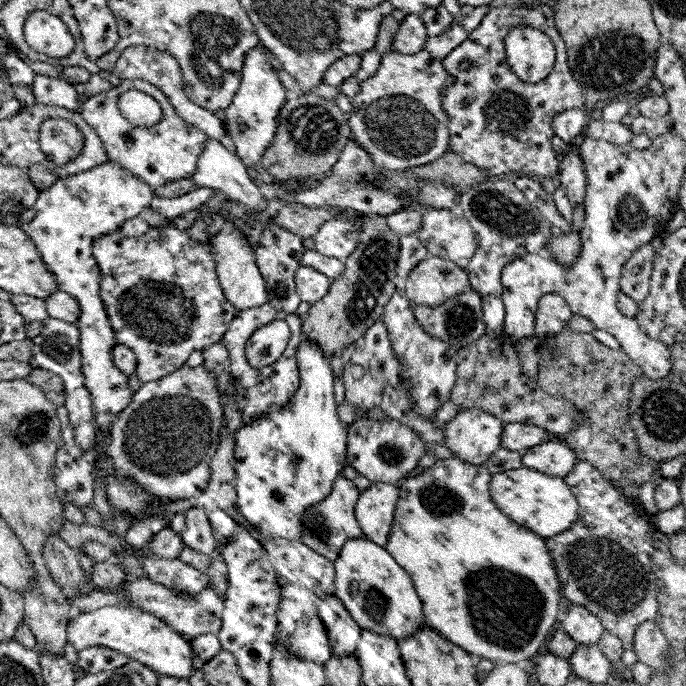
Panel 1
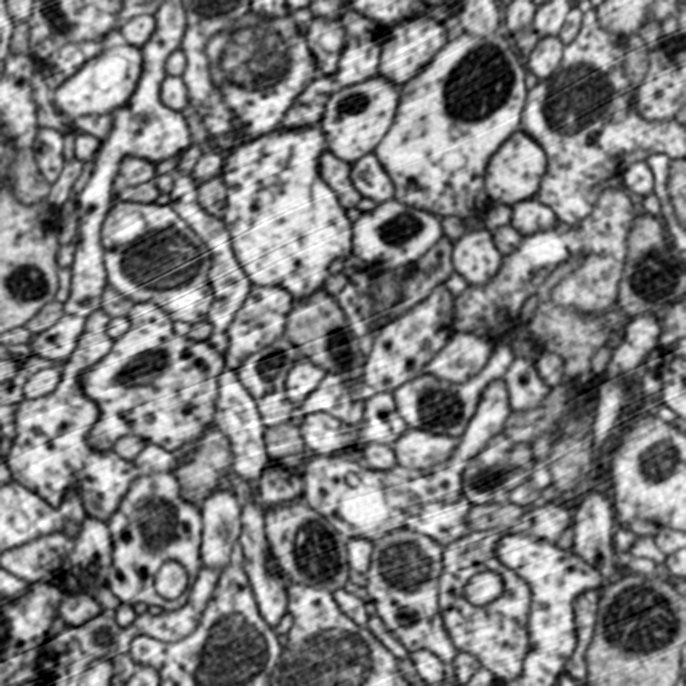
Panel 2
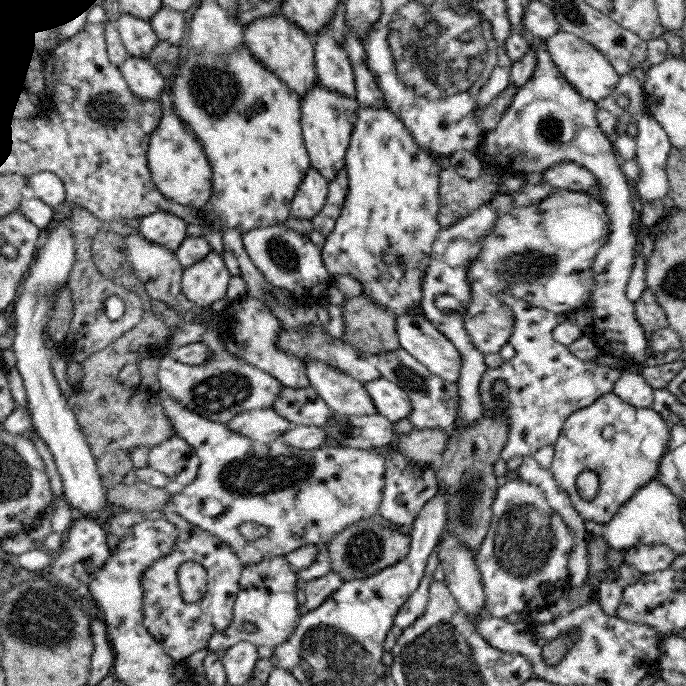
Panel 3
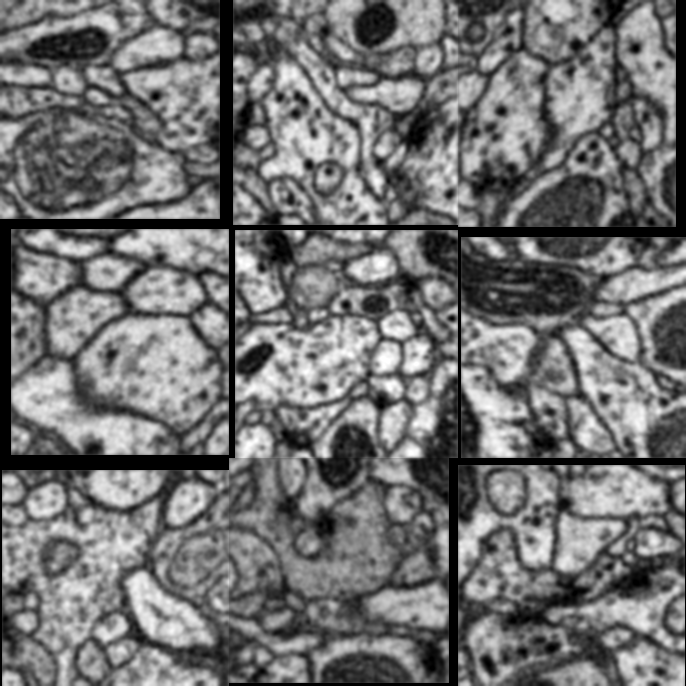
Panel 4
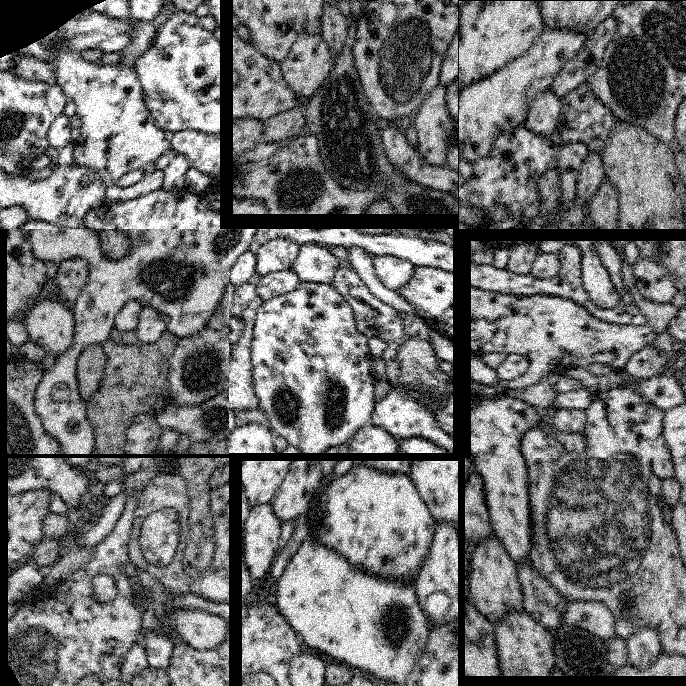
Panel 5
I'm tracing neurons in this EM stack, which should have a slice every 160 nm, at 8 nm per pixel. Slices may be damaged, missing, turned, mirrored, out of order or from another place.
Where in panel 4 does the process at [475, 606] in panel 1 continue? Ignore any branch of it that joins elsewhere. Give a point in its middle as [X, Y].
[155, 363]

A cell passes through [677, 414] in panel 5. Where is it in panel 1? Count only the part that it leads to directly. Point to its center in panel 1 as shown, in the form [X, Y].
[140, 635]

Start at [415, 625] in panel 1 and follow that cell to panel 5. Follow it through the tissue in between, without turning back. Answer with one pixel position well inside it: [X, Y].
[448, 482]

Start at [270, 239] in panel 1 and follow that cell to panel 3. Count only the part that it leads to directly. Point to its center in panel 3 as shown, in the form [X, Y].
[435, 399]

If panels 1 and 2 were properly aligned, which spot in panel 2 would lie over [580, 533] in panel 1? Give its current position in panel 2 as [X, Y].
[557, 139]

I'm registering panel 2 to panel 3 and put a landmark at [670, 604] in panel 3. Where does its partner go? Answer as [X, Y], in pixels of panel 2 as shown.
[13, 606]

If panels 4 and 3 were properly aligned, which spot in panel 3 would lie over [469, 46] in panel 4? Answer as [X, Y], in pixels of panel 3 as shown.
[681, 386]

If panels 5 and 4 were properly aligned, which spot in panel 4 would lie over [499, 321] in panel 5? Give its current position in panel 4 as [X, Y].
[335, 203]

